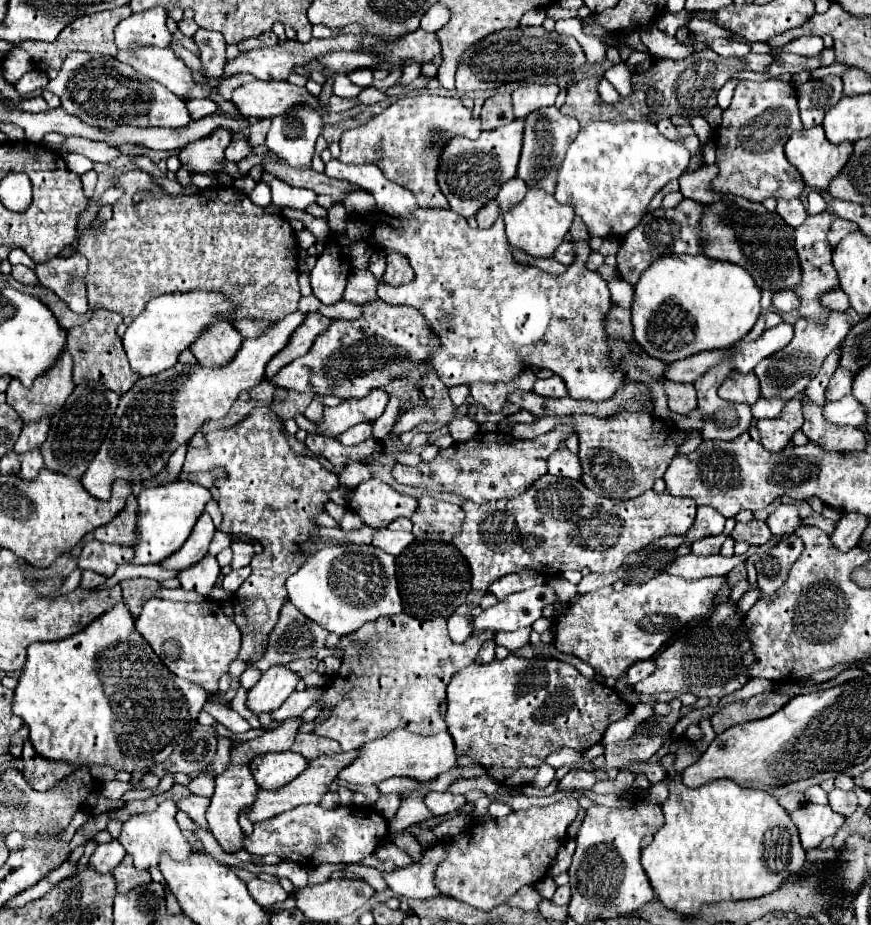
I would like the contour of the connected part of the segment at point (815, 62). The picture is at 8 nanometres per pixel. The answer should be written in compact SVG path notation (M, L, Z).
M781 54L781 56L777 56L777 60L773 60L769 64L765 74L781 76L785 72L797 74L801 70L815 70L815 68L819 68L819 60L821 60L821 56L805 58L805 56L797 56L797 54Z

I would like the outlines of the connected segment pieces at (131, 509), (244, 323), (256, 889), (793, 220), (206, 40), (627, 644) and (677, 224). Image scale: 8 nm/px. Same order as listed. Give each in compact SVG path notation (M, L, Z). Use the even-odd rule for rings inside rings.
M131 494L127 498L125 508L105 526L97 528L93 536L99 542L111 542L111 544L127 544L133 546L135 542L135 522L137 522L137 498Z
M237 320L237 322L235 322L235 328L239 330L241 336L253 338L253 336L259 336L265 328L269 328L269 324L257 322L257 320Z
M255 878L247 884L247 888L249 888L249 894L253 896L253 900L257 900L257 904L261 904L263 908L271 908L273 904L289 898L289 894L277 882L263 882L263 880Z
M793 198L793 200L777 200L777 214L779 214L791 228L797 228L797 226L803 224L803 220L807 218L805 206L801 204L799 198Z
M201 30L193 36L201 50L201 74L205 78L221 78L225 66L225 40L219 32Z
M659 574L645 584L625 584L621 592L605 586L583 594L575 604L565 608L563 616L553 618L553 644L559 652L585 660L597 674L619 678L635 662L653 658L681 626L709 614L723 580L687 580L673 574Z
M687 198L675 208L667 208L667 210L661 208L661 210L647 212L641 224L621 240L621 248L617 252L617 270L621 278L629 284L637 284L641 272L645 272L649 264L657 260L659 256L701 254L699 232L697 232L701 214L703 214L703 204L695 200L687 200Z

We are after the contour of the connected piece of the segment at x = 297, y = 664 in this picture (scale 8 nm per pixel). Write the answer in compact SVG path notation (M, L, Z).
M309 658L309 660L295 660L295 662L289 662L287 666L293 668L293 672L299 672L299 676L305 676L307 672L315 670L317 664L319 664L317 658Z

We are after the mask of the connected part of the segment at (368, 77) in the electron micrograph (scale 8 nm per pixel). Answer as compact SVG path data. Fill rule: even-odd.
M357 70L357 72L351 72L349 78L351 78L353 84L357 84L361 88L367 88L373 82L373 72L371 70Z

